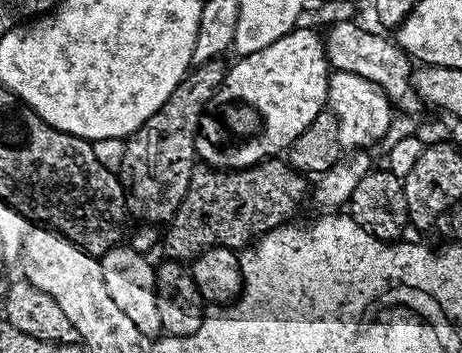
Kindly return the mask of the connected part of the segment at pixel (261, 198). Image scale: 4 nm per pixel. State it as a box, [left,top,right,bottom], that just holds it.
[164,159,308,263]

